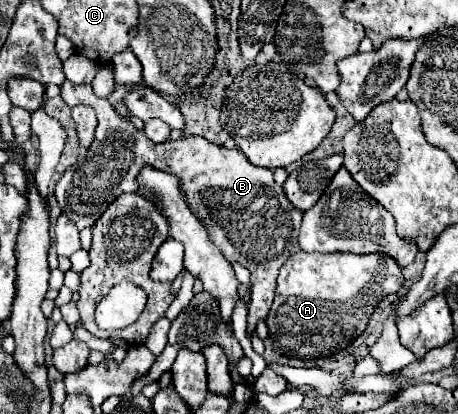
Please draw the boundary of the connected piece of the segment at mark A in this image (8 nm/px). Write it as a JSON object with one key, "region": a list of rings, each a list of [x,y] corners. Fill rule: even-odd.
{"region":[[[293,254],[279,272],[275,300],[265,320],[273,348],[287,358],[293,358],[291,348],[295,348],[299,342],[341,342],[347,348],[365,330],[373,310],[383,300],[383,296],[399,292],[401,284],[401,268],[385,254]]]}

